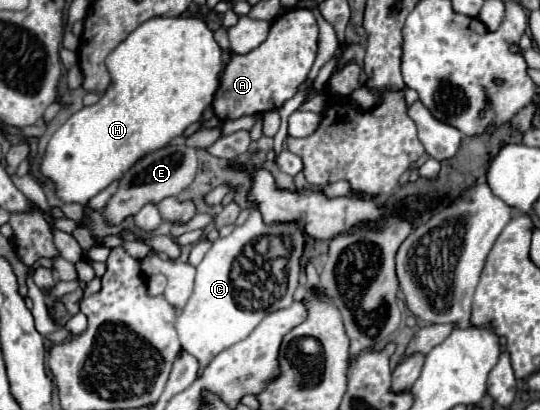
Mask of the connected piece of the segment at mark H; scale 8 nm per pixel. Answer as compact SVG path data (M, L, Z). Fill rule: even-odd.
M156 16L156 18L146 20L144 24L140 24L140 28L136 28L136 30L108 56L106 66L108 66L108 72L110 72L110 76L112 76L110 88L104 92L104 96L102 96L96 104L86 106L86 108L78 110L76 114L72 114L72 116L66 120L66 124L60 126L60 128L54 132L54 136L52 136L50 142L48 142L46 154L42 156L40 172L42 172L44 178L54 180L54 184L56 184L56 194L58 194L58 198L60 198L62 202L78 202L78 204L86 206L92 196L96 196L100 190L104 190L112 180L120 178L120 176L122 176L130 166L134 166L144 154L164 148L172 138L180 136L190 124L194 124L196 120L200 120L202 112L210 106L212 96L214 96L214 92L216 92L216 88L218 88L218 80L220 80L218 76L220 76L220 72L222 72L222 68L224 68L224 62L222 62L222 48L220 48L220 44L214 40L212 30L208 28L208 24L206 24L202 18L196 18L196 16Z

